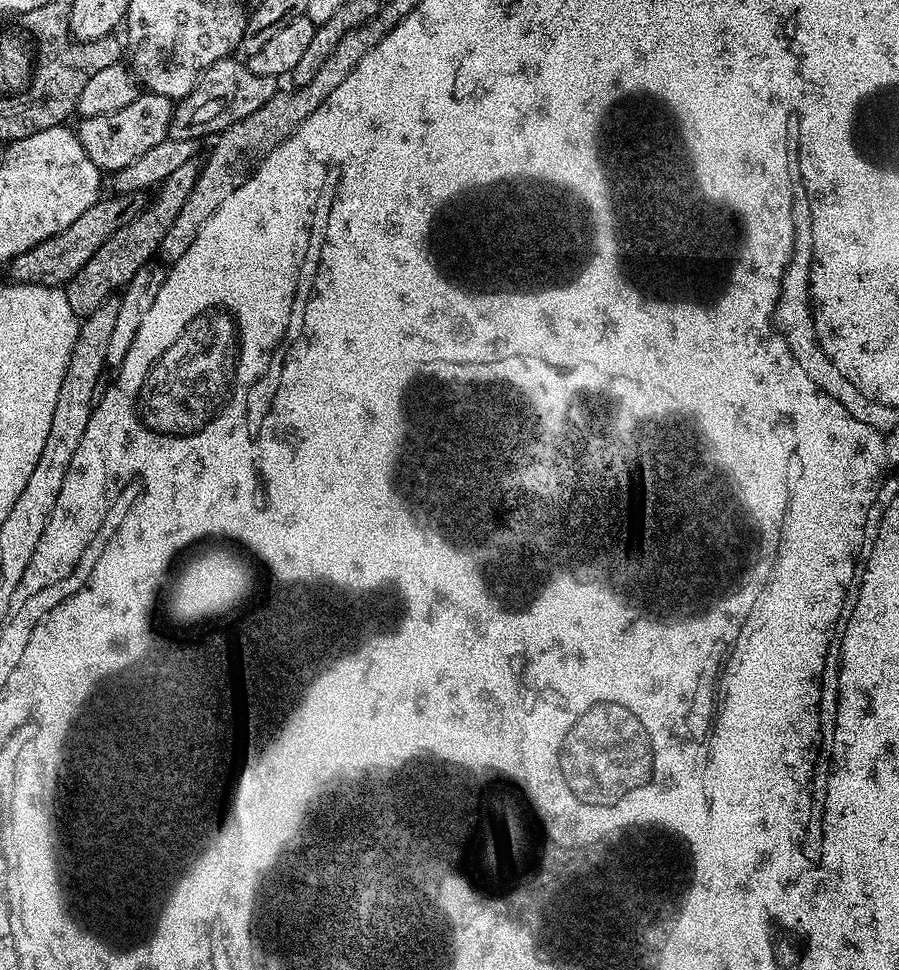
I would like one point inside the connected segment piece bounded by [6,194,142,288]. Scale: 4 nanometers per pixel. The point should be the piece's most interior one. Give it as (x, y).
(55, 260)

